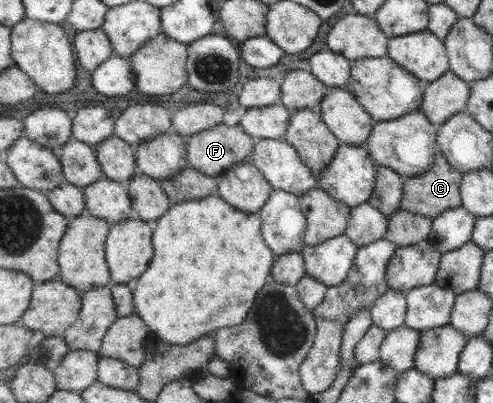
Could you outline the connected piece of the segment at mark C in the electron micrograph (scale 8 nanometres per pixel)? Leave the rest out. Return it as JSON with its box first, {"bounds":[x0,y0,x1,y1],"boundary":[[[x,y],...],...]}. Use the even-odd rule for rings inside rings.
{"bounds":[401,151,464,219],"boundary":[[[440,151],[426,173],[406,180],[401,209],[434,219],[443,211],[460,207],[463,178],[464,174]]]}

